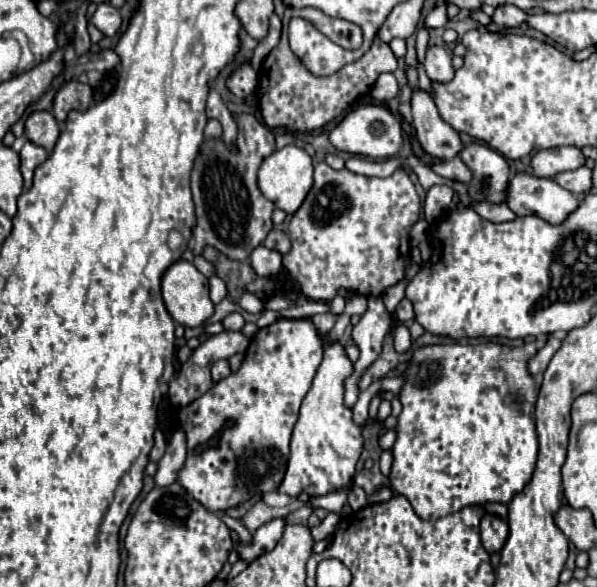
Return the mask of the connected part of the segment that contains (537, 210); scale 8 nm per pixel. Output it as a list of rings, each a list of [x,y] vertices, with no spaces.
[[[516,173],[508,183],[506,203],[516,215],[538,215],[558,225],[578,207],[578,197],[546,177]]]

